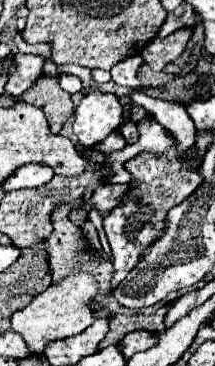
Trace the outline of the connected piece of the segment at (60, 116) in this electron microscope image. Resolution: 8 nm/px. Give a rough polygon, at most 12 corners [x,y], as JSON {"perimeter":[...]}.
{"perimeter":[[39,77],[21,99],[45,113],[59,133],[75,111],[57,77]]}

